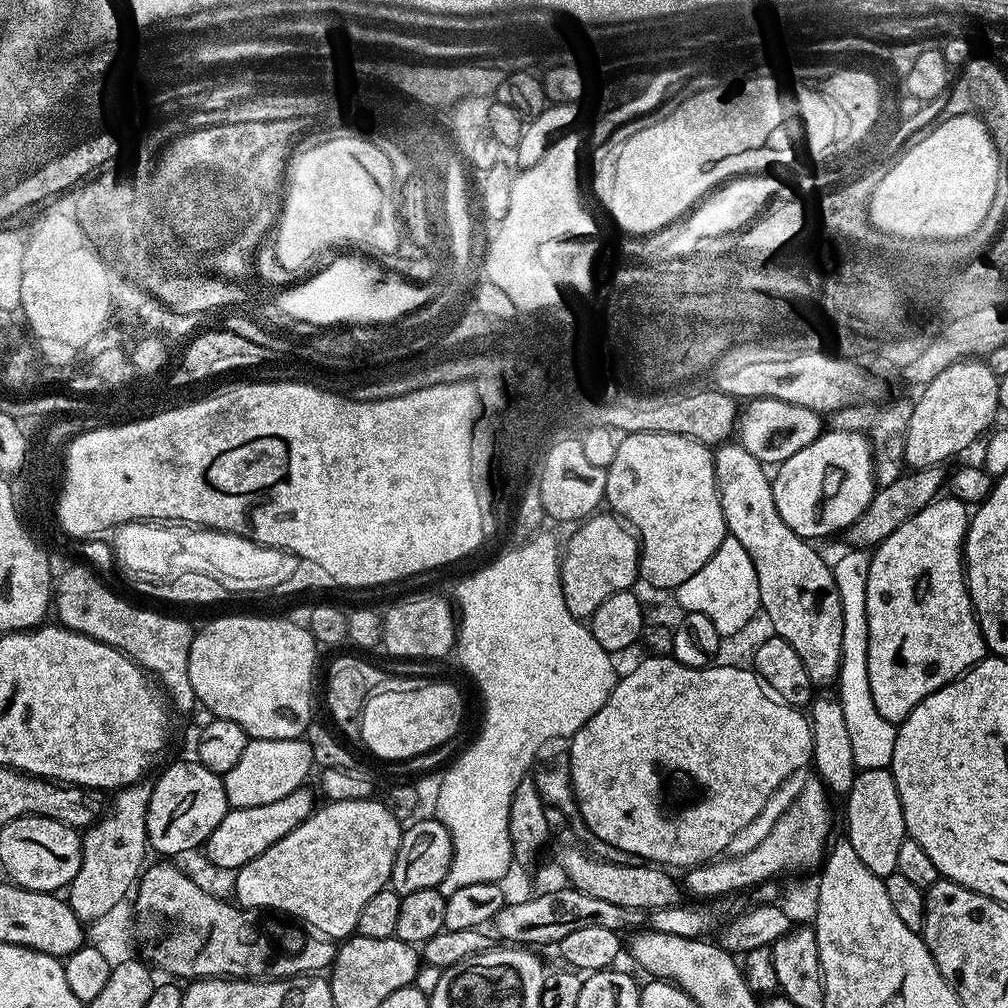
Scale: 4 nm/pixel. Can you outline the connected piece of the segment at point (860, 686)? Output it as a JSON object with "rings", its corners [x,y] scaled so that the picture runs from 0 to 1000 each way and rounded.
{"rings":[[[840,545],[833,556],[826,559],[828,579],[836,601],[836,649],[831,672],[831,693],[842,725],[847,756],[852,765],[875,763],[885,759],[890,721],[884,714],[871,708],[863,686],[861,661],[861,614],[858,605],[859,573],[862,569],[864,549],[860,545]]]}

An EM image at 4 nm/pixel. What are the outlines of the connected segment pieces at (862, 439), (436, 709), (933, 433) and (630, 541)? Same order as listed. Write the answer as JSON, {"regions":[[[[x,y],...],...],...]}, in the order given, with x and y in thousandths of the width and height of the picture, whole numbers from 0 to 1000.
{"regions":[[[[818,427],[813,435],[804,438],[800,446],[792,446],[788,454],[780,454],[780,458],[769,465],[765,473],[768,486],[768,502],[772,502],[772,510],[776,510],[776,518],[788,526],[788,530],[797,532],[803,538],[810,538],[813,532],[825,532],[828,528],[836,529],[863,502],[869,491],[870,478],[865,454],[865,441],[858,430],[824,429]]],[[[448,679],[383,683],[370,687],[363,696],[357,717],[359,738],[377,754],[409,754],[412,750],[421,750],[438,741],[460,714],[460,694]]],[[[972,355],[952,357],[938,363],[935,371],[916,382],[914,389],[917,390],[913,394],[908,394],[903,427],[899,429],[897,459],[905,466],[936,461],[936,456],[962,443],[972,432],[975,434],[985,424],[988,409],[993,408],[992,374]]],[[[588,510],[582,513],[582,515],[580,515],[578,519],[576,519],[574,523],[572,523],[576,524],[573,525],[572,528],[568,530],[567,537],[565,537],[563,540],[563,549],[562,550],[561,548],[559,549],[556,562],[557,583],[558,589],[561,591],[562,604],[565,607],[565,609],[571,612],[571,614],[578,617],[586,613],[589,610],[589,608],[593,605],[593,603],[597,601],[597,599],[601,597],[603,593],[613,589],[614,587],[624,586],[624,584],[628,582],[627,578],[629,577],[632,578],[633,568],[635,566],[635,542],[632,533],[628,531],[628,529],[624,527],[624,525],[620,523],[620,521],[616,519],[616,517],[612,515],[610,511],[607,510],[602,510],[603,512],[595,512],[595,511],[596,510]]]]}

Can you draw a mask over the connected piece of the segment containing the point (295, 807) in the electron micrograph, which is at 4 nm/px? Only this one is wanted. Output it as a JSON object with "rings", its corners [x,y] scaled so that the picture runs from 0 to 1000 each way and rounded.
{"rings":[[[303,780],[284,788],[284,792],[276,792],[276,796],[264,796],[264,800],[248,800],[247,802],[230,802],[220,815],[208,827],[204,835],[206,849],[218,861],[236,863],[252,851],[259,849],[265,841],[272,839],[288,823],[304,815],[312,805],[309,781]]]}

